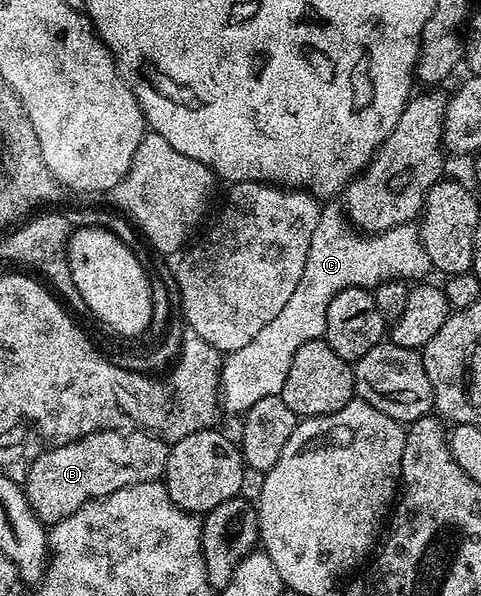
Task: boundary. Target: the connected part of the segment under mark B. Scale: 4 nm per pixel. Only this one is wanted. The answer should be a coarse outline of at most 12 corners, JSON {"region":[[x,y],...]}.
{"region":[[97,430],[34,460],[23,479],[44,524],[164,479],[153,432]]}

